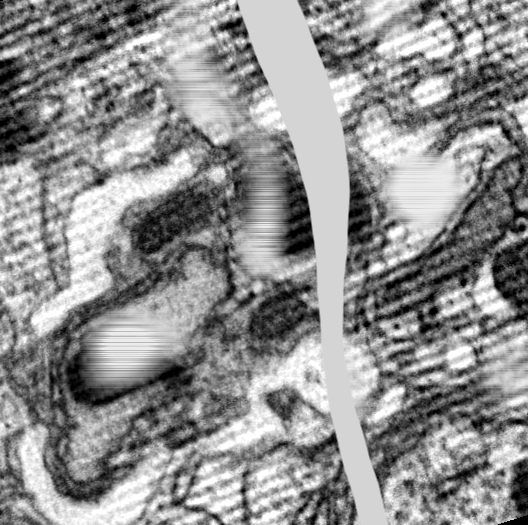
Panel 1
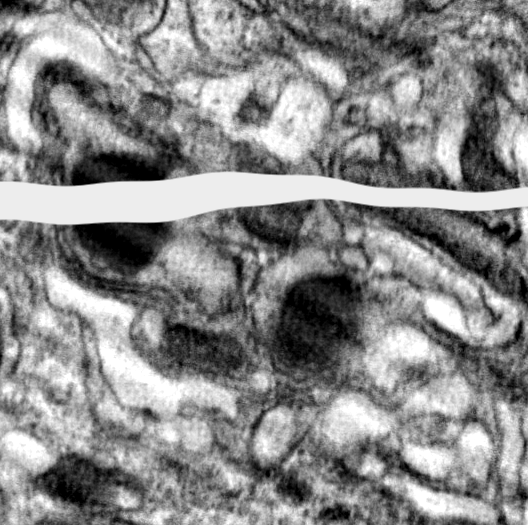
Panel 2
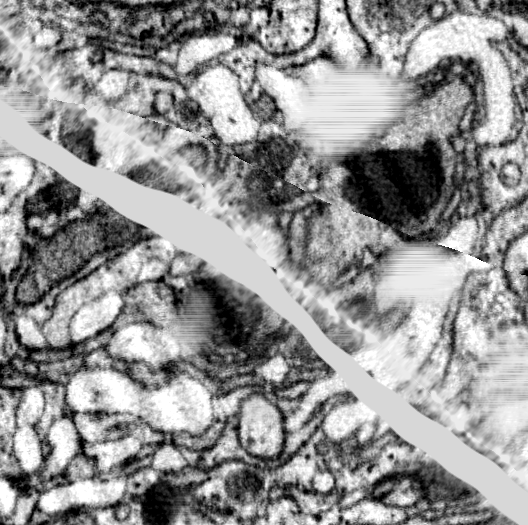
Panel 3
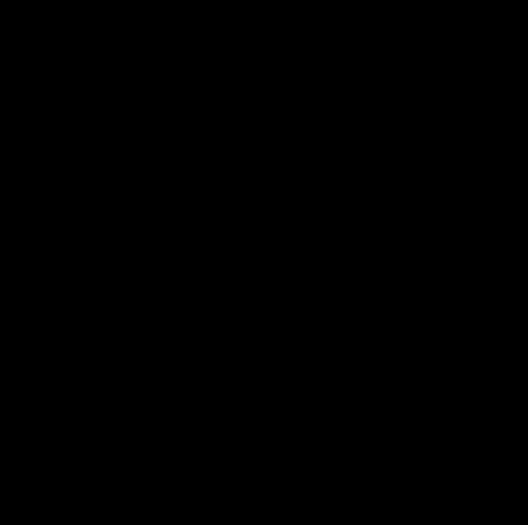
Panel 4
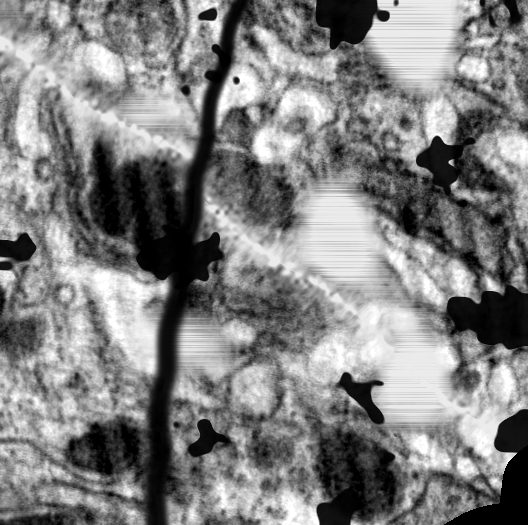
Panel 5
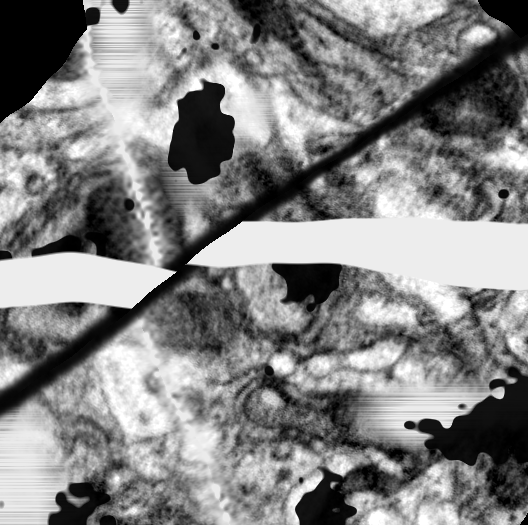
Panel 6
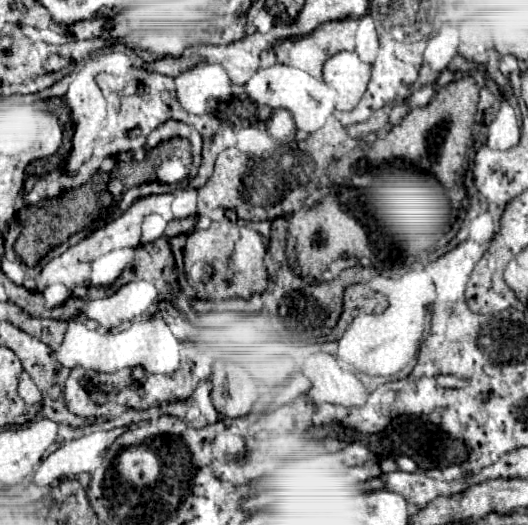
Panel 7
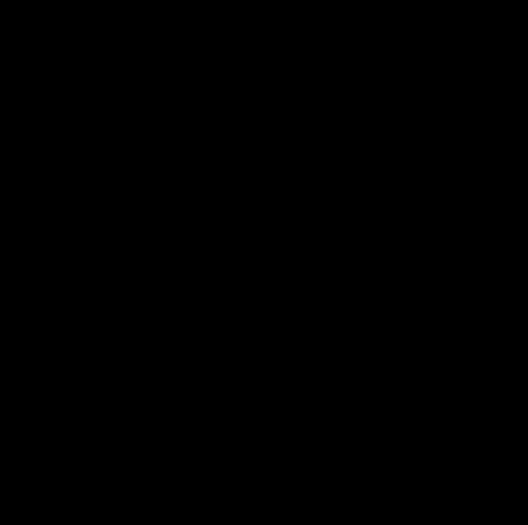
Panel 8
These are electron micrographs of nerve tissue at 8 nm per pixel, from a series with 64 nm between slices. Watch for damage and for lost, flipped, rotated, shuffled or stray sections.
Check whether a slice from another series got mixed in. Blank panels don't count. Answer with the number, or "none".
none

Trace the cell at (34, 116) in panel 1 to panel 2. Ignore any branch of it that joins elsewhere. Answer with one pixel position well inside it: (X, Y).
(124, 497)

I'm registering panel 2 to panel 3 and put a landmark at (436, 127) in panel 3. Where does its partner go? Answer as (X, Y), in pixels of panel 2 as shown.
(80, 128)

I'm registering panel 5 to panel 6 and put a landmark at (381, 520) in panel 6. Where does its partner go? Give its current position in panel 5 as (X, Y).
(508, 146)

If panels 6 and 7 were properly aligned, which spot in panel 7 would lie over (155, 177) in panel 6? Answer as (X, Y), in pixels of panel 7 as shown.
(404, 252)

